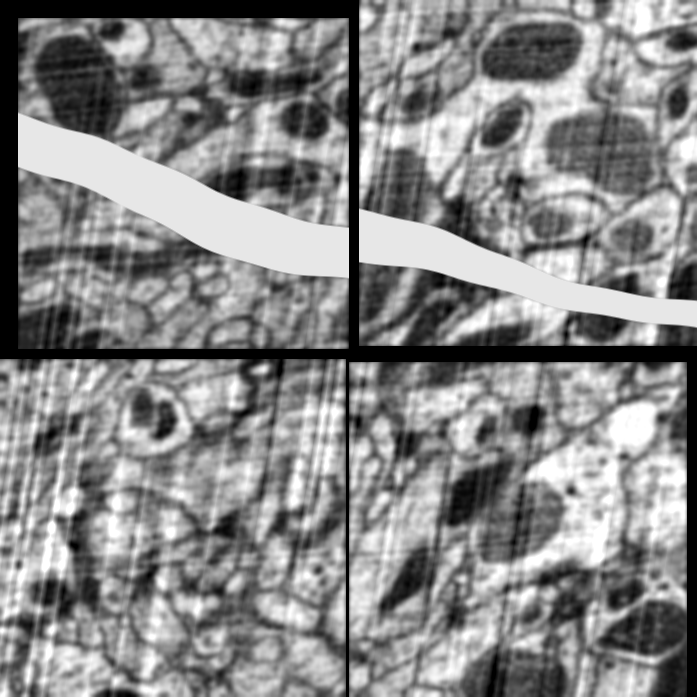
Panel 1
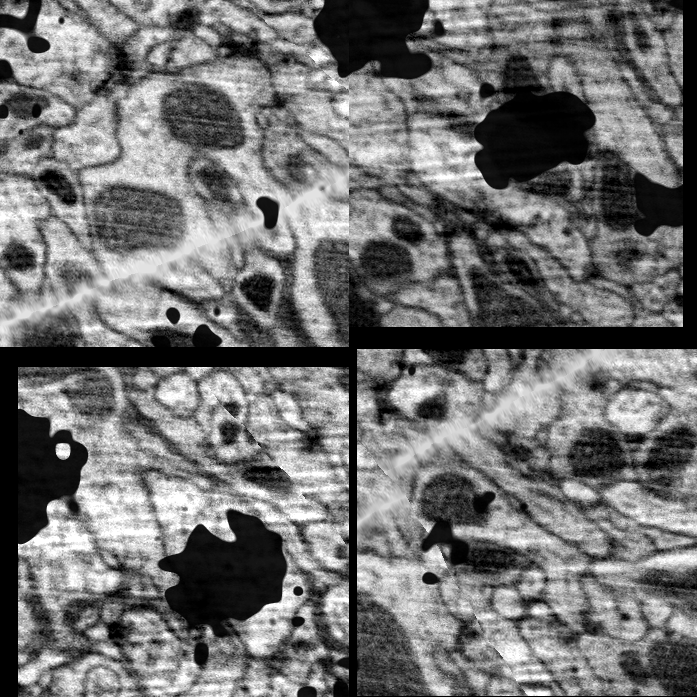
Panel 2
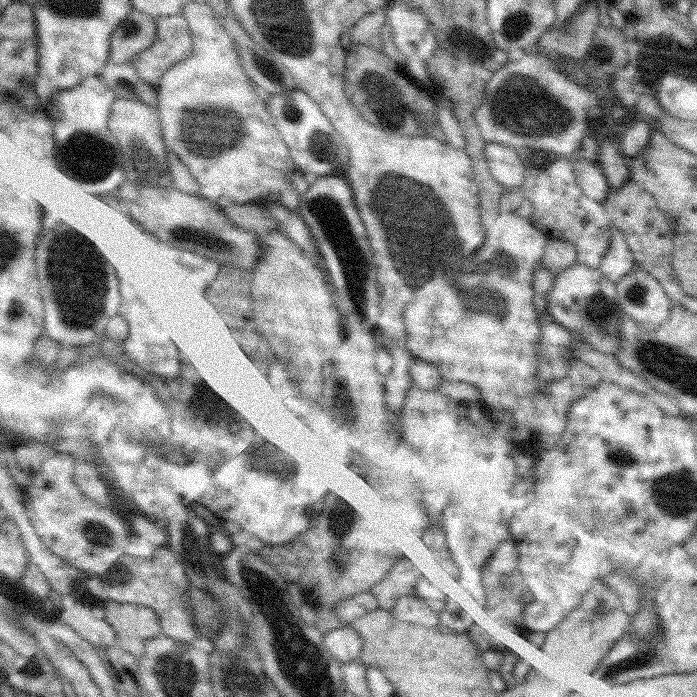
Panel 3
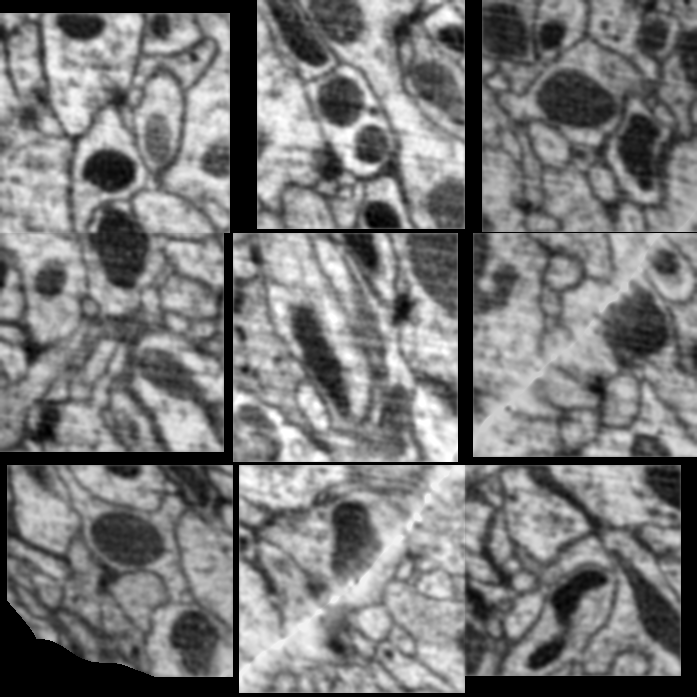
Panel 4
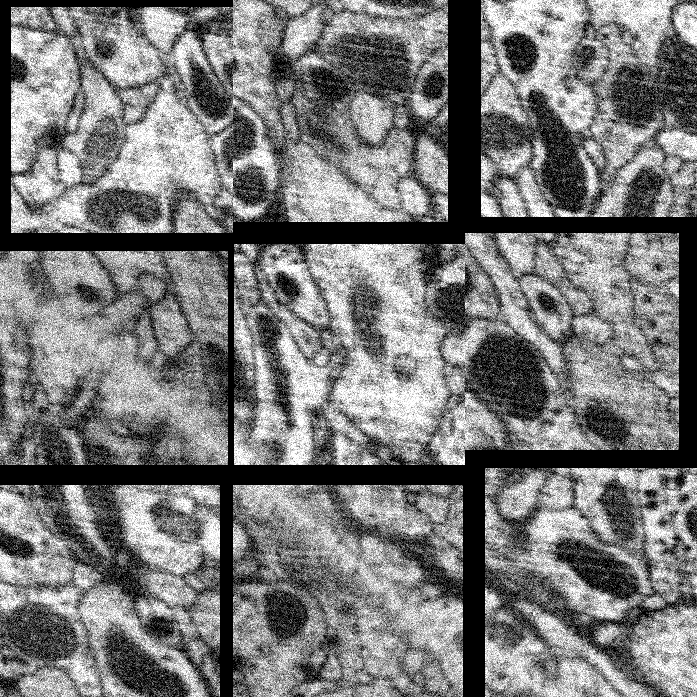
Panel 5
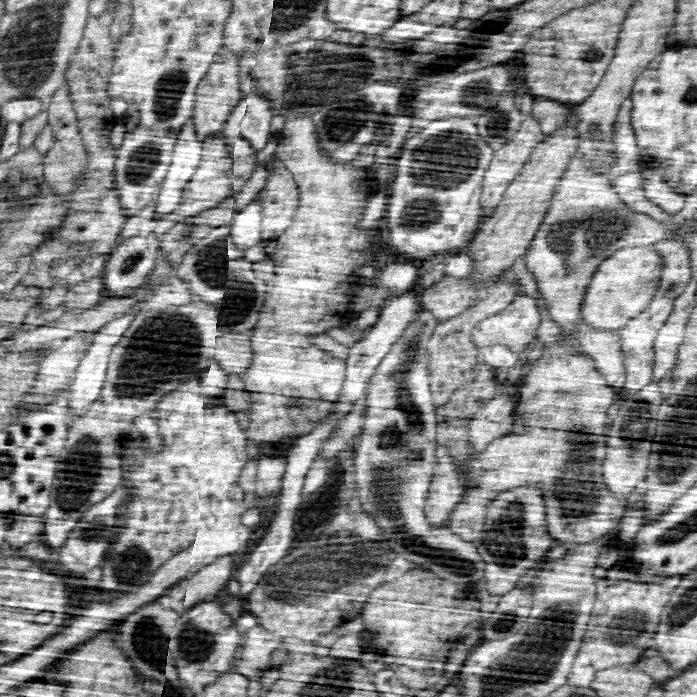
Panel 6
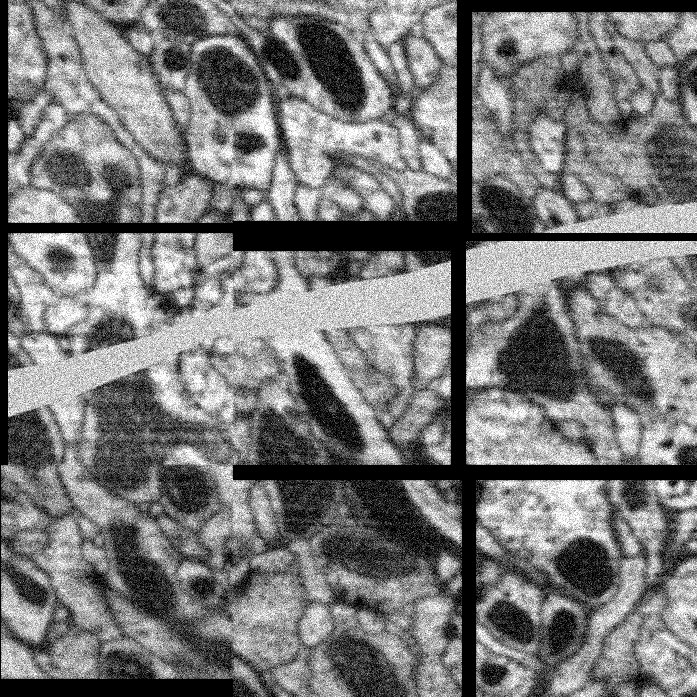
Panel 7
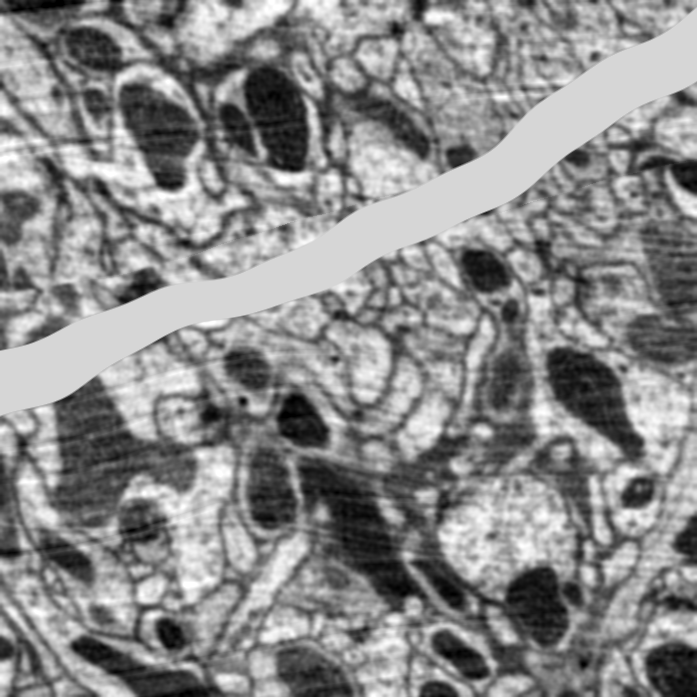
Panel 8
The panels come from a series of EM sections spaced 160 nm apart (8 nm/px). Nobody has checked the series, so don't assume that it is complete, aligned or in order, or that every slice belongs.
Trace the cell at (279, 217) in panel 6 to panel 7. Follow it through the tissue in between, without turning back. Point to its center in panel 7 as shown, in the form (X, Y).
(409, 133)

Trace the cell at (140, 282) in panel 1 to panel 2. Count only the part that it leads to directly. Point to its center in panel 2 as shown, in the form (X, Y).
(371, 628)

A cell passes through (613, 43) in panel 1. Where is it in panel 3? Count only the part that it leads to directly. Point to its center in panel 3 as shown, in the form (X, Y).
(175, 44)

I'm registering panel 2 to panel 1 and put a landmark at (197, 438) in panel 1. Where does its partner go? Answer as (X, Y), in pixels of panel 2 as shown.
(196, 483)

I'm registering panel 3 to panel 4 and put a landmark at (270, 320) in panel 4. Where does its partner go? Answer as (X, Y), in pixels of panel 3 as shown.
(250, 317)

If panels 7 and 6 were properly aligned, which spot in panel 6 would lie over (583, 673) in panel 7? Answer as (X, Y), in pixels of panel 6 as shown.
(137, 676)

